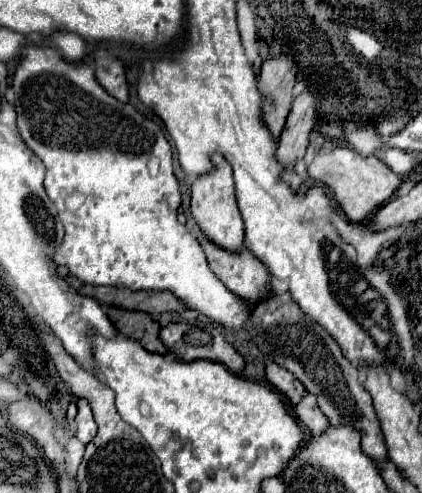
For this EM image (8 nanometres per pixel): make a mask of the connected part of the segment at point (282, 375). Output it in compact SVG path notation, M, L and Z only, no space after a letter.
M270 362L270 364L266 366L266 378L268 378L268 382L270 382L278 392L282 392L292 404L298 402L298 400L302 398L302 394L306 392L304 384L302 384L292 372L288 372L288 370L276 366L274 362Z

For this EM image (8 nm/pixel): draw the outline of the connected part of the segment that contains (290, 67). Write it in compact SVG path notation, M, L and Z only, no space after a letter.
M290 56L274 58L262 64L260 72L260 94L262 94L262 122L272 132L272 138L278 140L284 128L290 102L292 88L296 84L296 66Z

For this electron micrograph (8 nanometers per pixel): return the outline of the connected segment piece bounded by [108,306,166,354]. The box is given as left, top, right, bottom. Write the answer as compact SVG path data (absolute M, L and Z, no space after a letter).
M108 308L108 318L120 330L124 336L138 340L148 352L158 352L166 354L166 348L160 340L160 324L152 320L144 312L134 312L134 310L124 310L124 308Z

